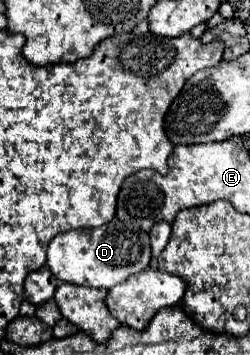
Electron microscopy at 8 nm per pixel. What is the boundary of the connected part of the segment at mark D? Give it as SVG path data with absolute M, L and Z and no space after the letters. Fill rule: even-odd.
M111 220L99 228L61 232L49 242L47 266L61 280L77 286L111 290L115 284L125 282L129 276L149 268L151 244L149 234L131 222Z

